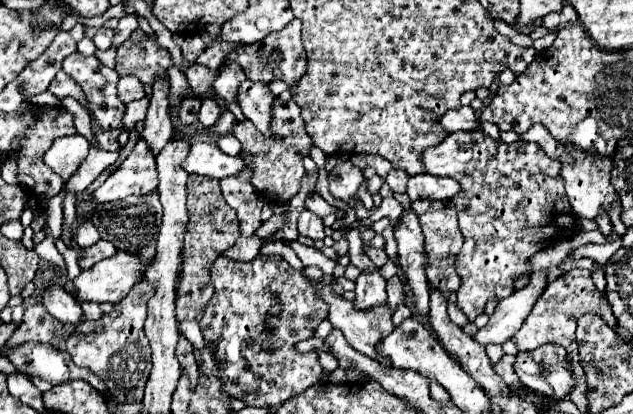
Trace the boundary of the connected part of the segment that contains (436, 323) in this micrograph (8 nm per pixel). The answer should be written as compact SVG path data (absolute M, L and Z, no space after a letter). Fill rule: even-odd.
M435 288L431 290L431 312L429 312L429 322L431 322L431 328L433 328L433 332L437 334L439 342L445 346L445 350L461 364L461 368L483 388L483 392L485 392L489 398L501 396L501 394L505 394L505 396L511 394L509 388L507 388L507 384L505 384L505 382L499 378L499 374L493 370L493 366L491 366L491 362L489 362L489 356L487 356L485 348L479 346L471 336L467 336L457 324L453 324L453 322L449 320L449 316L447 316L447 300L445 300L445 296L443 296L439 290L435 290Z

